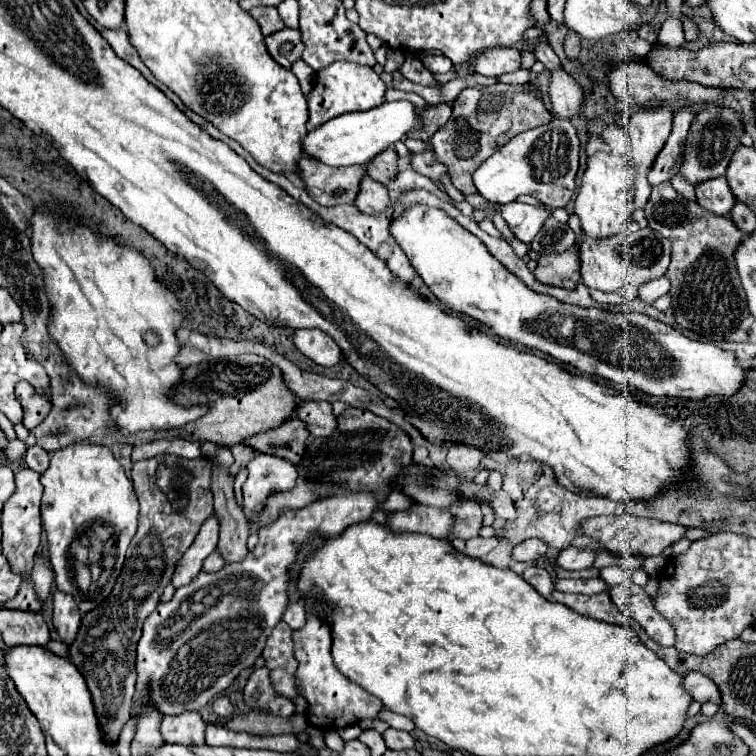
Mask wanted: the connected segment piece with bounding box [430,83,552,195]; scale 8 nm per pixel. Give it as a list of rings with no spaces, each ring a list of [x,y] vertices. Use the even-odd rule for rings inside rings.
[[[494,83],[490,87],[468,87],[464,89],[452,105],[452,117],[444,127],[440,127],[430,145],[440,163],[448,167],[452,185],[464,195],[476,195],[478,189],[472,183],[472,173],[482,161],[486,161],[494,151],[508,143],[514,135],[534,129],[538,125],[550,123],[552,115],[546,109],[538,87],[532,83],[526,85],[504,85]]]

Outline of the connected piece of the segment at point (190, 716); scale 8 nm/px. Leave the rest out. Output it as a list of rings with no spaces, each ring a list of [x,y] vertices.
[[[182,713],[182,715],[166,715],[162,721],[164,741],[180,743],[180,745],[204,745],[206,723],[200,713]]]

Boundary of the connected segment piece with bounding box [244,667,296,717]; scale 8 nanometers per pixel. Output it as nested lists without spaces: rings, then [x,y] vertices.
[[[258,667],[250,675],[244,687],[244,701],[248,703],[248,707],[268,709],[270,713],[282,715],[282,717],[290,717],[296,711],[296,705],[292,703],[292,699],[276,693],[268,667]]]

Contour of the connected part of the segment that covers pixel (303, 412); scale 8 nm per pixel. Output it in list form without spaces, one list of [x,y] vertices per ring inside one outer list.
[[[306,401],[298,405],[296,415],[308,423],[314,437],[330,437],[338,429],[338,421],[332,413],[332,405],[324,401]]]

